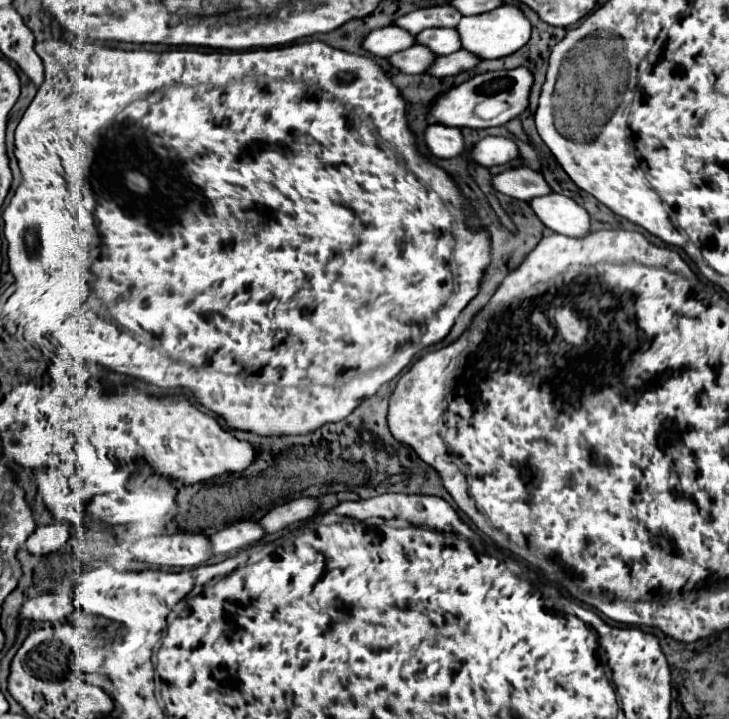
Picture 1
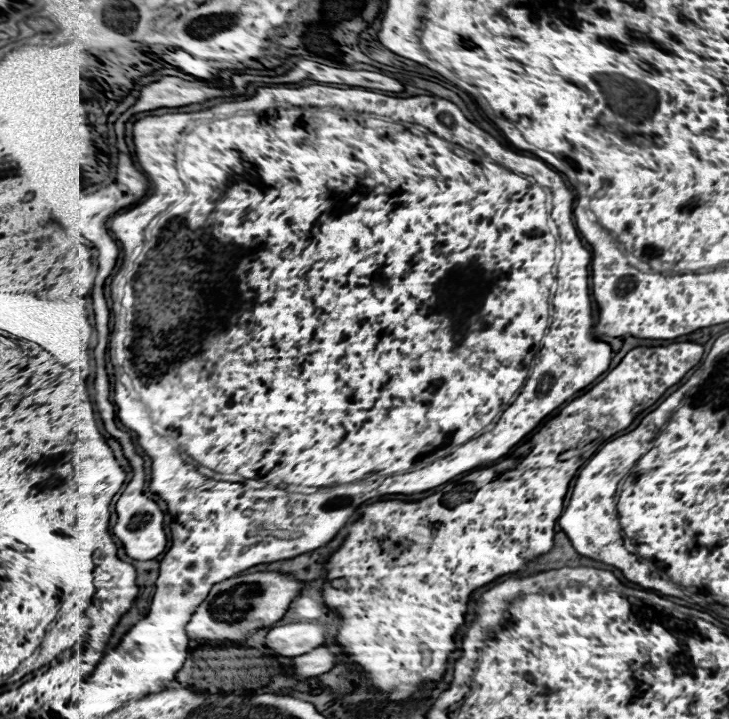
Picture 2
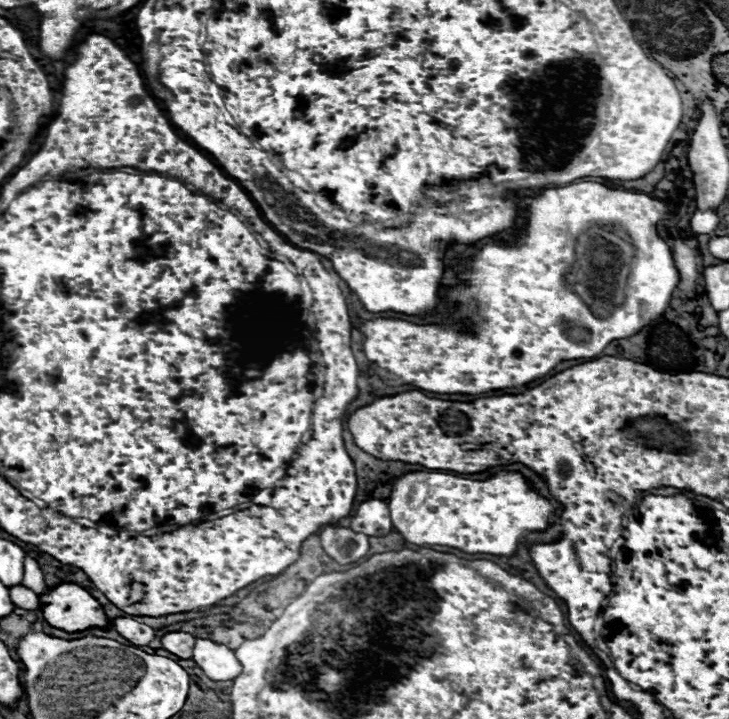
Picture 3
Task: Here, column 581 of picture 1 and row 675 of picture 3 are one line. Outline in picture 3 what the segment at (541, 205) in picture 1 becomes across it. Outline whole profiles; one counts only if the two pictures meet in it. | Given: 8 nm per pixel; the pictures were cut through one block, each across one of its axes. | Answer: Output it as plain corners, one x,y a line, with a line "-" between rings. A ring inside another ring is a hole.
196,640
192,658
198,664
198,668
202,668
204,674
216,682
234,680
242,672
242,666
236,660
234,650
212,640

